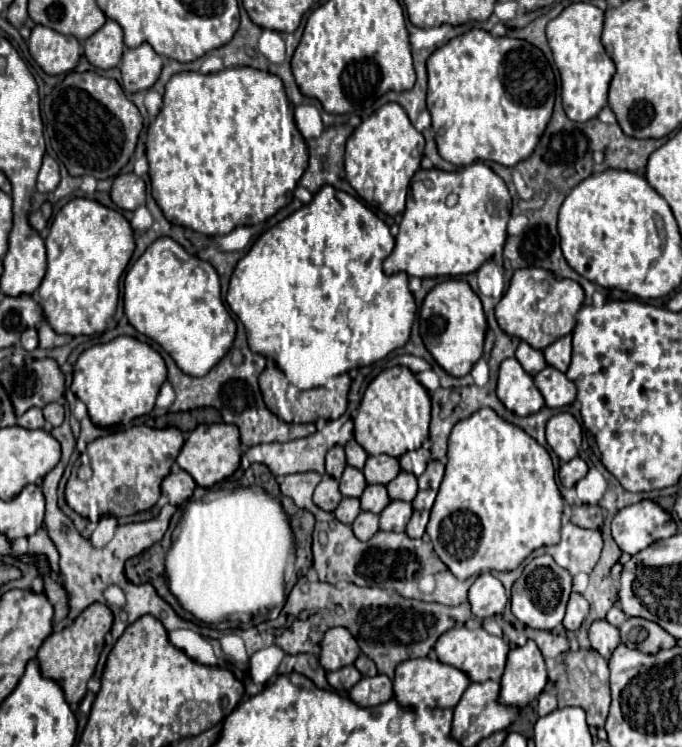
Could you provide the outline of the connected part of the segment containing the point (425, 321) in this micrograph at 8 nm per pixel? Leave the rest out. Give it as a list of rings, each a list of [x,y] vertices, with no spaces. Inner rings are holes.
[[[446,279],[438,283],[424,299],[420,309],[420,335],[426,349],[432,353],[436,363],[454,377],[470,373],[472,365],[484,353],[486,317],[482,311],[480,297],[462,279]]]

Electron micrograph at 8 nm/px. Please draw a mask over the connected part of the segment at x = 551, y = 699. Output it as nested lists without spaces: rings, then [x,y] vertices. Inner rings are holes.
[[[544,691],[544,693],[538,697],[538,715],[548,715],[548,713],[554,711],[556,707],[558,707],[558,699],[556,699],[556,695]]]

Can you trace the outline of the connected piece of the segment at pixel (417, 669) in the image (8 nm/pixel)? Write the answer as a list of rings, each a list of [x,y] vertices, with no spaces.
[[[422,657],[422,659],[408,659],[402,661],[396,667],[396,677],[394,677],[394,695],[398,703],[408,705],[408,707],[456,707],[464,691],[468,689],[470,679],[464,671],[446,665],[438,659]]]

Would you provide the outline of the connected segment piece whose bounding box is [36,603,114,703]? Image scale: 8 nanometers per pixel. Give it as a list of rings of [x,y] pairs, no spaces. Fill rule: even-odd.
[[[94,603],[86,611],[82,611],[82,615],[78,615],[70,627],[64,627],[62,631],[52,633],[42,643],[36,655],[42,675],[54,679],[62,687],[68,703],[80,703],[82,697],[86,695],[86,683],[94,675],[100,651],[104,647],[104,635],[110,631],[112,621],[114,621],[114,615],[108,609],[108,605]]]

